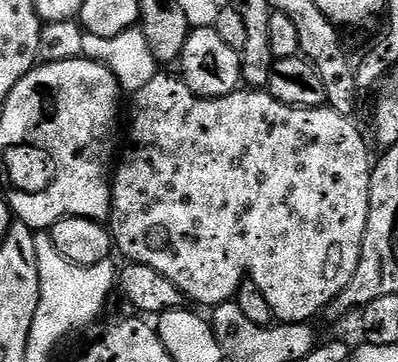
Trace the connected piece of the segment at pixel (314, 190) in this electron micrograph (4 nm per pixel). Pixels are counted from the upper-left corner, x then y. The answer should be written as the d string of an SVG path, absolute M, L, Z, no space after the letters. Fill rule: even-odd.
M160 73L153 74L151 81L148 82L144 88L131 96L132 124L128 127L128 152L125 153L124 160L120 163L120 168L118 168L118 163L110 179L112 185L110 230L112 232L112 242L115 250L117 252L121 251L126 257L125 260L134 263L145 263L150 269L162 273L162 277L166 277L166 281L170 281L175 285L185 300L193 299L194 302L201 303L205 309L211 309L217 307L219 303L227 303L235 300L237 289L240 288L241 283L249 279L262 293L262 297L266 297L266 301L270 301L272 314L280 323L306 323L315 320L315 315L318 314L319 311L321 314L321 312L344 292L346 285L350 285L350 277L354 277L354 269L358 269L360 246L364 240L366 221L370 213L370 181L372 180L372 169L374 166L374 159L368 156L368 143L364 140L363 133L352 124L353 120L349 118L349 116L343 115L342 113L334 113L334 109L327 105L322 107L291 107L290 105L282 105L282 101L278 101L264 89L237 89L221 99L202 99L186 86L183 78L177 77L175 74L173 75L174 76L160 75Z

